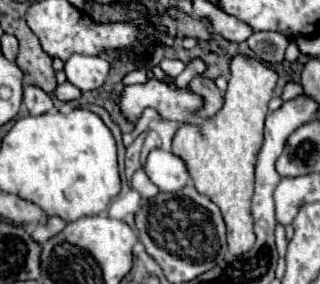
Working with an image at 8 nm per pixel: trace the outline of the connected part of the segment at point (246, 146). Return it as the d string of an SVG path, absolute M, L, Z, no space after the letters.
M237 55L231 61L231 79L225 91L223 109L205 123L187 123L179 127L173 137L171 151L185 161L187 171L201 195L207 195L223 213L227 225L227 245L231 255L247 253L255 243L251 197L255 183L255 161L261 149L263 123L267 115L267 103L273 97L277 73L265 67L261 61Z

